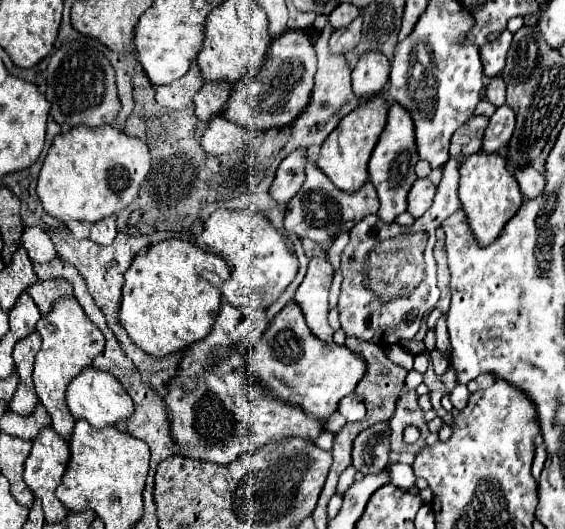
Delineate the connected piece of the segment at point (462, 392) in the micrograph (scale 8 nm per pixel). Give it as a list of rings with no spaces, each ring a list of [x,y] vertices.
[[[457,385],[457,387],[451,391],[449,397],[451,397],[451,401],[453,401],[453,407],[461,411],[461,409],[465,409],[465,405],[467,405],[467,401],[469,401],[469,395],[471,395],[471,393],[469,393],[469,389],[467,389],[465,385]]]

